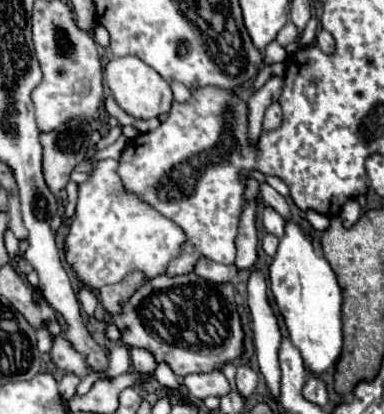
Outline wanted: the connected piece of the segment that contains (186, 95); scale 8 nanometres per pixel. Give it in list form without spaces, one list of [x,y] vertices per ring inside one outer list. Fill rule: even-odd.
[[[171,82],[171,88],[173,88],[173,96],[179,104],[185,104],[191,100],[191,92],[181,82]]]

